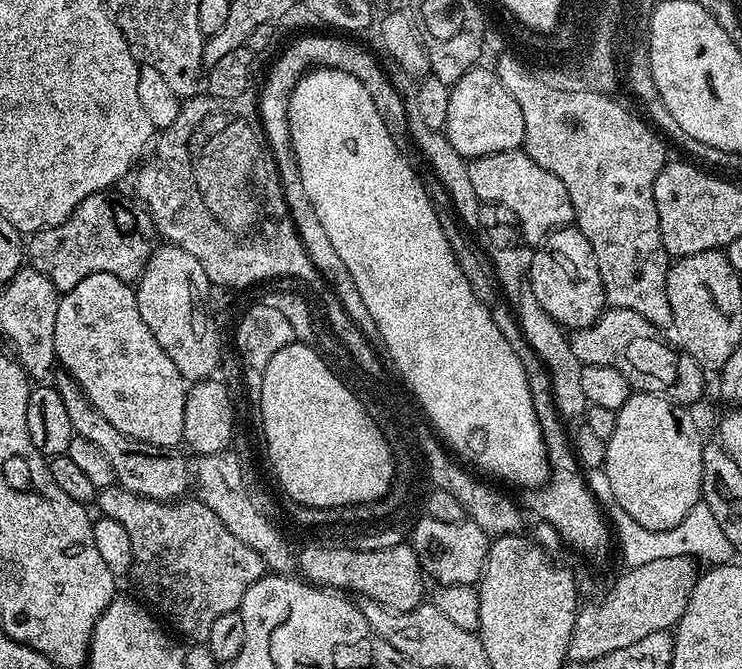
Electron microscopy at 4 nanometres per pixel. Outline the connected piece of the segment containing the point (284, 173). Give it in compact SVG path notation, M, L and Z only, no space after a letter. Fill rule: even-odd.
M320 30L324 32L312 32L309 36L300 36L297 40L292 40L288 44L288 49L277 58L272 64L272 69L268 72L268 77L264 80L264 89L260 92L260 100L258 99L258 111L260 114L260 127L266 134L268 144L272 147L272 153L276 159L276 169L280 171L280 185L284 188L284 201L288 207L288 213L292 216L292 225L296 227L298 238L302 242L302 246L306 250L306 254L310 258L310 262L320 272L321 281L327 282L332 280L332 288L334 298L346 310L346 314L358 326L358 330L362 330L362 334L368 340L373 342L379 341L378 326L374 322L374 318L370 318L370 310L366 310L366 302L362 302L362 294L358 294L358 286L354 286L354 278L350 278L350 270L346 270L342 258L338 258L338 250L334 250L334 246L330 243L330 238L326 238L326 230L322 230L322 222L318 222L314 206L308 200L307 194L302 186L302 174L296 165L296 155L292 149L292 139L290 138L290 130L288 129L288 95L294 90L294 86L300 81L300 77L305 72L313 68L337 68L346 74L350 74L354 78L361 80L366 86L366 90L370 90L370 98L374 98L374 106L378 106L378 114L382 114L382 122L386 126L386 130L390 130L390 134L394 138L394 142L404 146L409 143L410 133L408 130L408 121L410 112L404 109L404 100L396 93L394 85L388 81L386 73L380 69L380 64L363 48L360 44L355 44L355 39L349 38L344 34L333 34L328 30Z

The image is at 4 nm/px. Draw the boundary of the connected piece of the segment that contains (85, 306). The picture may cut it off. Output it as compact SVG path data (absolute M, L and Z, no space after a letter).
M90 274L90 278L82 278L74 290L63 293L58 302L58 319L54 321L54 350L59 367L77 380L88 401L106 418L106 422L122 430L122 434L169 450L183 441L185 378L178 374L178 366L166 358L166 350L158 346L146 322L142 322L136 290L129 281L119 280L114 274Z

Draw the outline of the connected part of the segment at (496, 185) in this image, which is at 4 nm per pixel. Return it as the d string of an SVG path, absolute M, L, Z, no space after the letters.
M524 151L478 156L469 163L468 169L474 194L478 194L482 202L506 206L506 210L514 214L516 223L520 225L520 235L525 245L539 246L551 232L573 223L570 194L566 194L566 186L562 186L562 181L554 178L550 170L542 170L542 166L538 166L538 162L534 162L534 158Z

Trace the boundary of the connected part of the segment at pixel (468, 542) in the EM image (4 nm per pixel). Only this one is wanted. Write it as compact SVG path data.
M425 515L415 521L412 534L416 537L416 557L429 581L436 580L437 585L475 585L483 576L490 537L473 520L438 522L434 518Z

